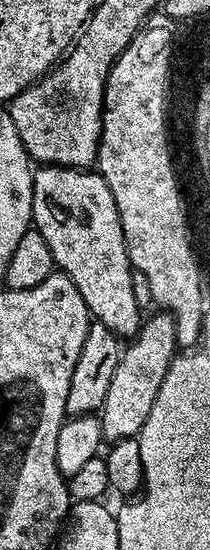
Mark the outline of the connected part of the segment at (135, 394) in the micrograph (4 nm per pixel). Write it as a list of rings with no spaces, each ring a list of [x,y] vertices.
[[[165,312],[154,313],[158,314],[151,318],[149,315],[139,326],[138,333],[129,339],[116,364],[116,373],[112,375],[108,396],[104,396],[100,417],[102,437],[107,443],[113,444],[121,438],[133,438],[141,432],[144,420],[148,420],[148,412],[152,412],[152,404],[156,404],[160,384],[164,384],[164,376],[179,349],[174,318]]]

